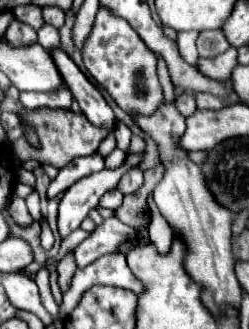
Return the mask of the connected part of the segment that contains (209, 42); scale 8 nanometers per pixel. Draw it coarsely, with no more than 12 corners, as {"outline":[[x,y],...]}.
{"outline":[[222,28],[200,32],[196,46],[202,58],[230,48]]}

